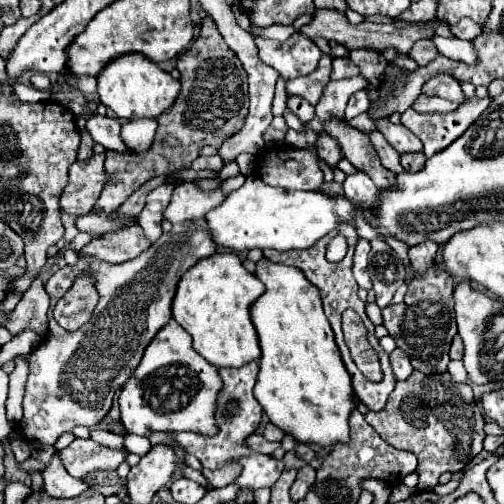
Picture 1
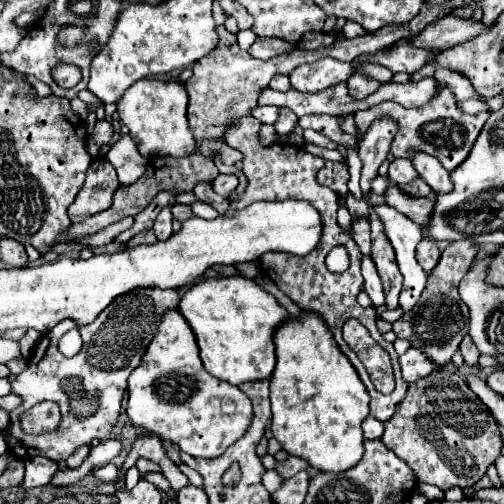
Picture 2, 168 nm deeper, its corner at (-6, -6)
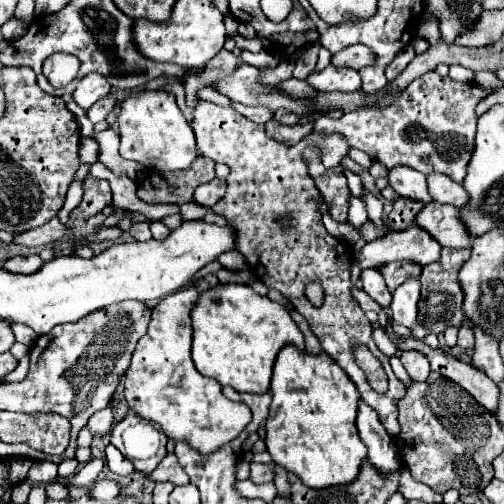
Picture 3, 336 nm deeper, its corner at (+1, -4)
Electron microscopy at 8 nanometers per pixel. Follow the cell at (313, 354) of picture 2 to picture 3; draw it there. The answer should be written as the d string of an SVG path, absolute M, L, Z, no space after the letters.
M285 346L275 362L273 380L271 380L271 410L267 418L267 450L273 462L287 472L293 472L305 486L321 490L329 486L341 486L353 482L357 478L363 460L367 458L367 446L361 442L355 428L355 414L359 394L349 376L323 352L319 356L299 352L293 346Z

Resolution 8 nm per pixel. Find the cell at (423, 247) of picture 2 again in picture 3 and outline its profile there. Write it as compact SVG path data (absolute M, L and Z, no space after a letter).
M413 224L403 232L391 232L379 240L367 242L359 252L361 270L375 268L377 264L393 260L413 260L421 266L435 262L441 254L441 246L421 226Z

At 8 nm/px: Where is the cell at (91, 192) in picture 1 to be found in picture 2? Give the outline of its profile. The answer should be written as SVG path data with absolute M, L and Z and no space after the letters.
M94 158L88 172L86 182L80 188L76 200L70 204L68 214L70 216L92 216L102 210L106 210L112 204L112 194L118 188L116 170L108 160Z

